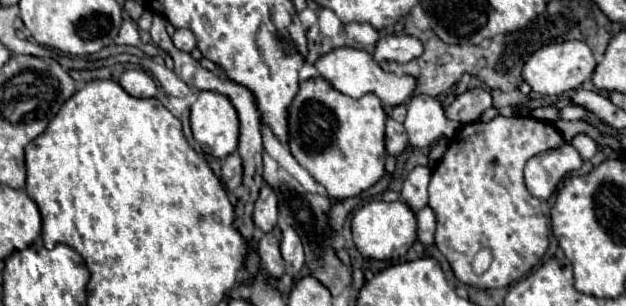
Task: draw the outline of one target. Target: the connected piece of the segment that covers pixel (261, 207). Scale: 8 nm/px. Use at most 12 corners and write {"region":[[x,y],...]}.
{"region":[[265,184],[253,222],[263,232],[277,224],[277,194]]}

